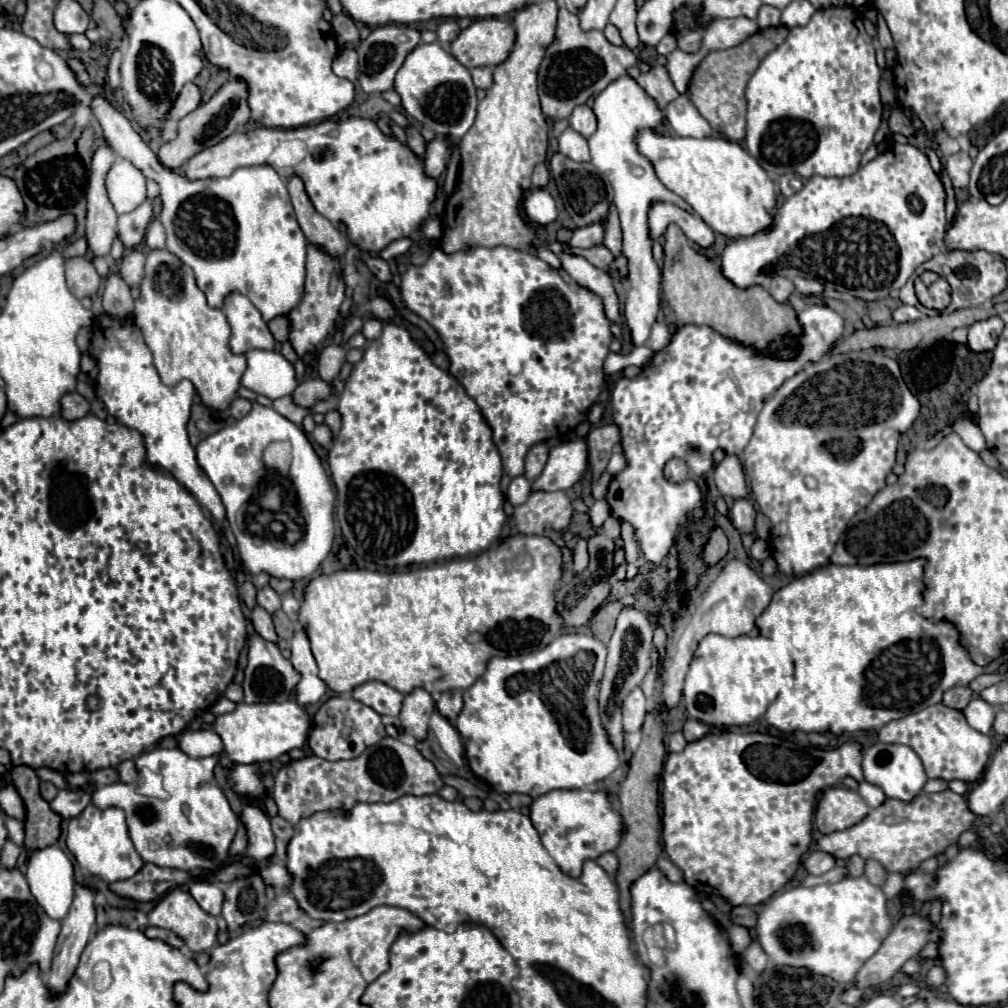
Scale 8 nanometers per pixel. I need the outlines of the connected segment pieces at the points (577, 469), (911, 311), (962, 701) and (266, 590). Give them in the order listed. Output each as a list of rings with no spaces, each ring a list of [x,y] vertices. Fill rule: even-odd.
[[[584,440],[564,442],[550,450],[550,458],[542,474],[534,480],[532,492],[556,492],[572,488],[588,466],[588,452]]]
[[[902,304],[902,306],[898,306],[898,308],[894,310],[892,316],[894,316],[894,322],[900,324],[900,322],[914,322],[914,320],[922,318],[922,312],[920,312],[918,308],[914,308],[914,306]]]
[[[956,686],[956,688],[950,688],[944,692],[944,704],[950,706],[950,708],[956,708],[956,710],[964,710],[966,704],[970,702],[972,698],[972,690],[968,686]]]
[[[264,586],[264,588],[258,590],[258,604],[272,614],[274,610],[280,608],[280,596],[270,586]]]

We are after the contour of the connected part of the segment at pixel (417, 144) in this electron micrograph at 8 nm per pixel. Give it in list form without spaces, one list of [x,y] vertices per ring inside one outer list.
[[[410,126],[406,131],[407,144],[410,149],[420,158],[425,158],[425,140],[420,132],[414,127]]]

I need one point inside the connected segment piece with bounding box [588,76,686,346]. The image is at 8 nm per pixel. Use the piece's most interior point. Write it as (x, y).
(623, 108)

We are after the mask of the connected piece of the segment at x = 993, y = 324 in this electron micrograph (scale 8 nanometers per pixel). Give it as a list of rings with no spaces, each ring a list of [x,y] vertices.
[[[990,316],[986,320],[980,320],[968,328],[968,346],[974,352],[986,352],[996,346],[996,340],[1004,328],[1004,322],[1000,316]]]

